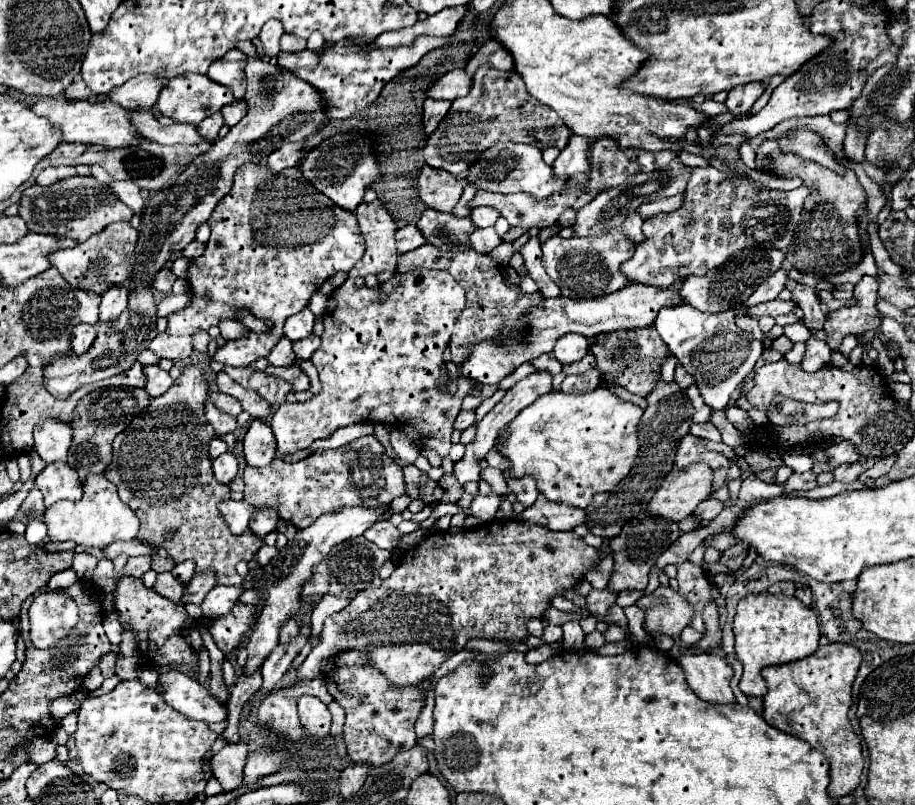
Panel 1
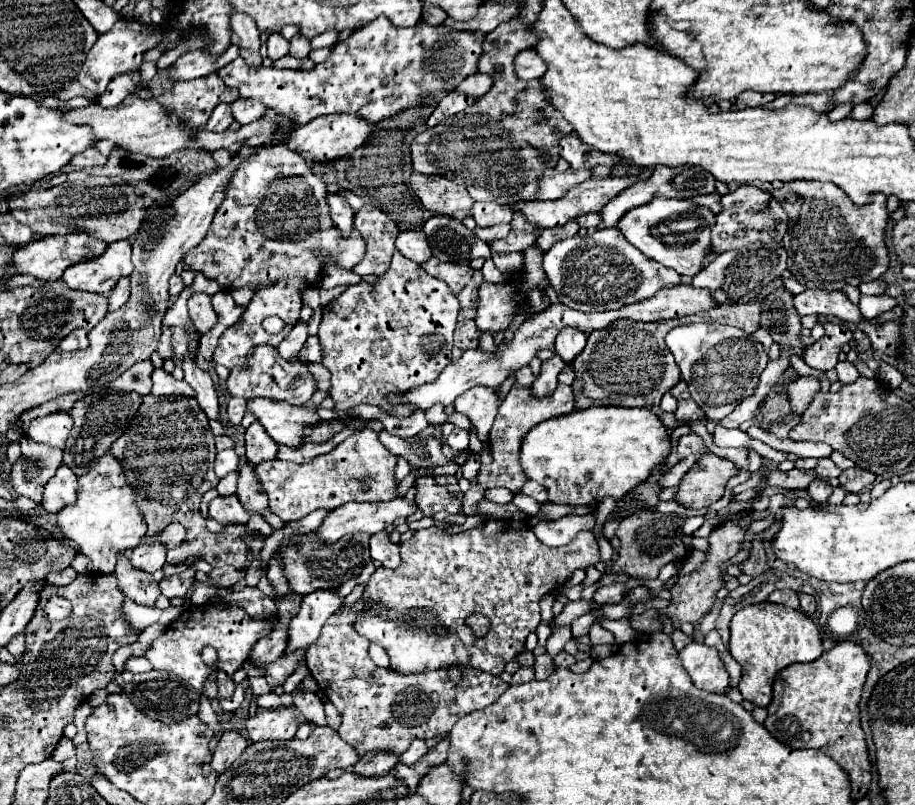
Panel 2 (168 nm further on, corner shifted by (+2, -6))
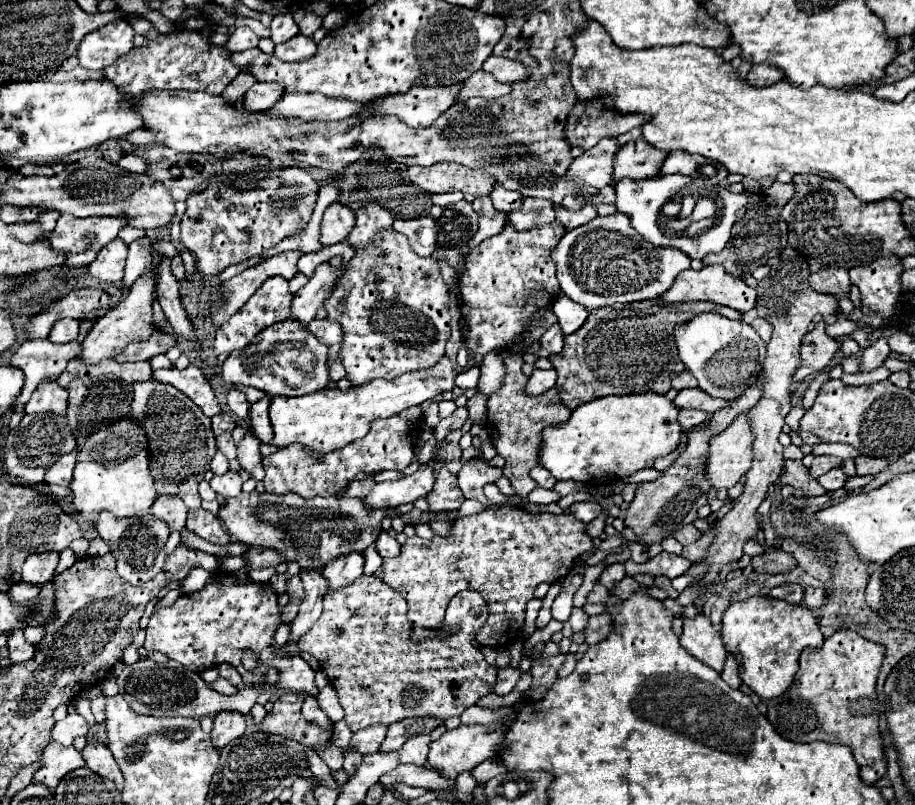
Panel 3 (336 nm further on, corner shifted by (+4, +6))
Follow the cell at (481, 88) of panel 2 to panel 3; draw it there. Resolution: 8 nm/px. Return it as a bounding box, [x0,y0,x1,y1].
[482,55,528,83]

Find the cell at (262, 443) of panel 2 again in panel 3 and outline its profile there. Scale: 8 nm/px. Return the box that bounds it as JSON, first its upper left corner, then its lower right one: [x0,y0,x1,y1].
[250,397,272,443]

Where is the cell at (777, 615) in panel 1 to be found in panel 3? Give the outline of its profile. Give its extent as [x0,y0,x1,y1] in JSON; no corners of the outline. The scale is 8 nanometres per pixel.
[722,597,824,699]

